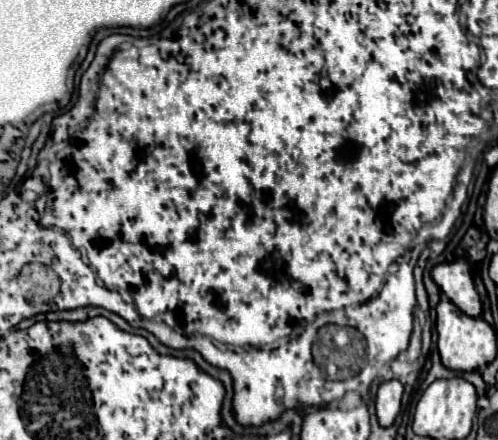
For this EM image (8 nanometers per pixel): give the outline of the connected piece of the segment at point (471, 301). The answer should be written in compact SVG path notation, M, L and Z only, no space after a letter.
M456 259L452 263L442 263L432 269L432 279L442 289L442 293L456 303L470 317L480 317L482 303L478 291L474 287L470 265L464 259Z

